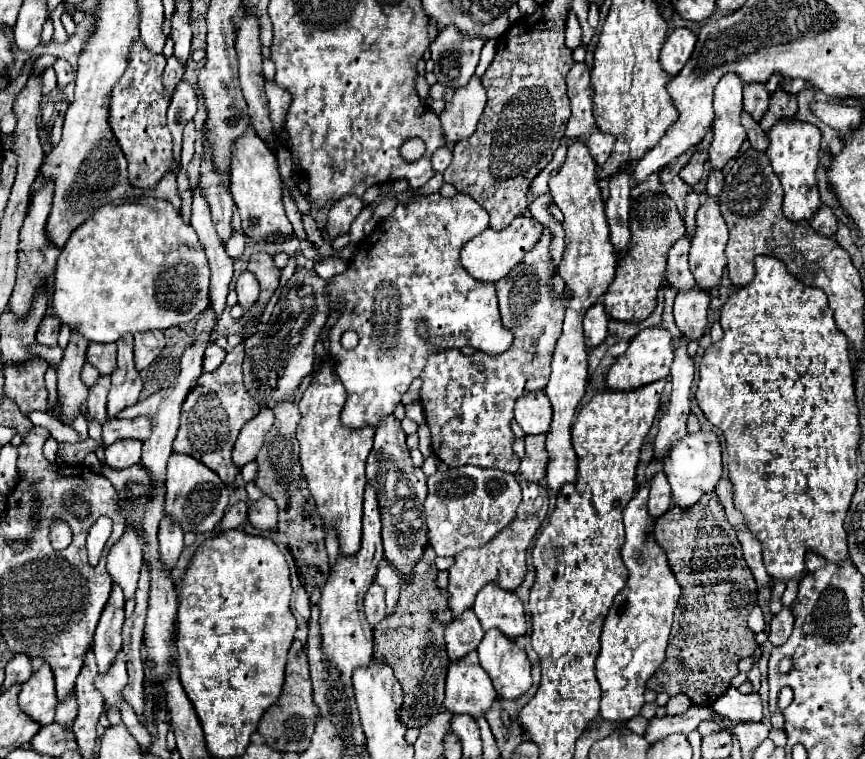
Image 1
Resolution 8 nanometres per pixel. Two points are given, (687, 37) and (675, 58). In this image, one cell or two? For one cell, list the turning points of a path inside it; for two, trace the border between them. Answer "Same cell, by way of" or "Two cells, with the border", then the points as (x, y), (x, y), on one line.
Same cell, by way of (678, 45), (676, 54)

